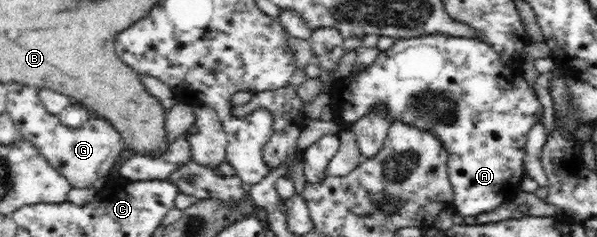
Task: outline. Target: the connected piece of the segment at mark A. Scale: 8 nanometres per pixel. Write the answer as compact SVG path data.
M443 34L435 35L425 35L415 38L407 39L396 39L391 48L387 50L380 51L375 62L371 65L371 68L361 71L361 74L355 78L355 80L345 80L343 82L339 81L337 88L335 88L335 104L337 106L332 106L333 110L333 120L337 124L340 122L355 122L359 118L363 117L367 111L370 111L377 103L385 105L385 108L389 109L389 118L391 122L401 119L409 124L419 126L421 128L429 128L439 139L441 139L444 148L449 152L449 158L447 161L447 178L449 184L454 190L454 202L452 204L452 209L460 216L467 220L471 220L476 214L487 213L490 210L496 209L499 205L508 204L509 200L514 200L516 194L520 191L521 179L525 175L523 171L523 166L521 165L523 160L524 146L525 146L525 136L529 132L529 128L533 126L538 120L542 120L543 107L535 93L533 93L533 88L529 87L529 84L525 82L522 77L521 68L514 68L511 64L505 64L501 62L500 54L494 48L482 41L480 38L473 37L451 37Z

